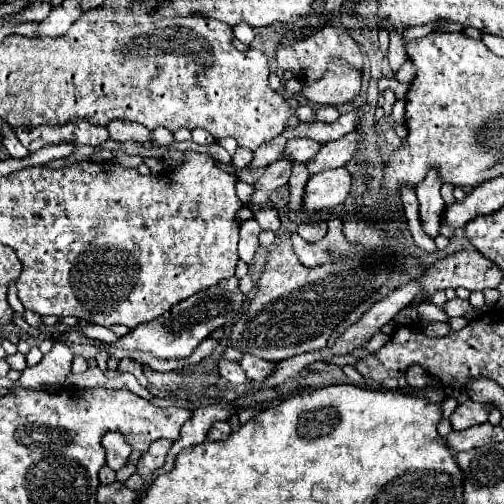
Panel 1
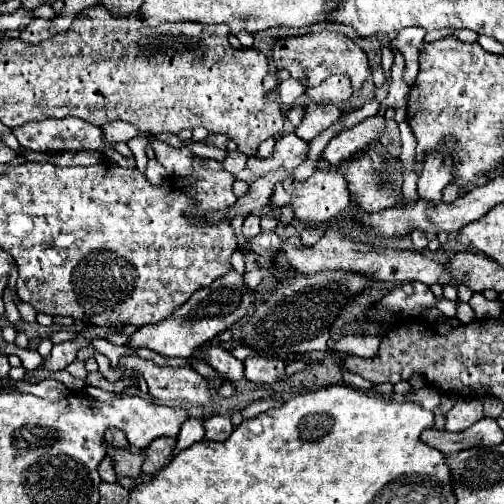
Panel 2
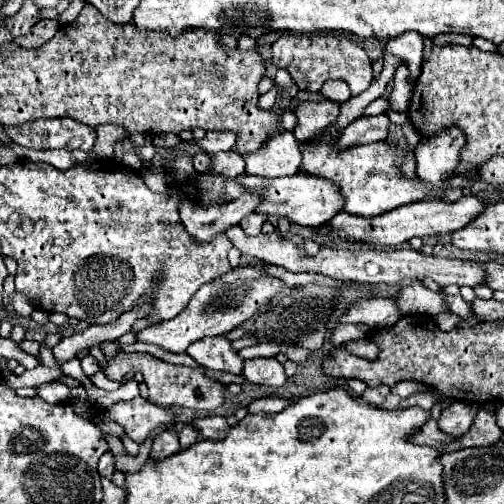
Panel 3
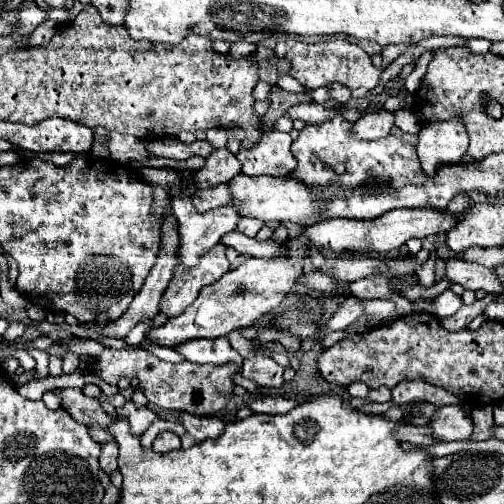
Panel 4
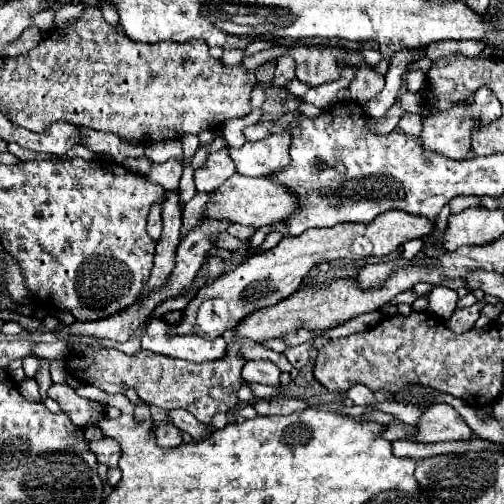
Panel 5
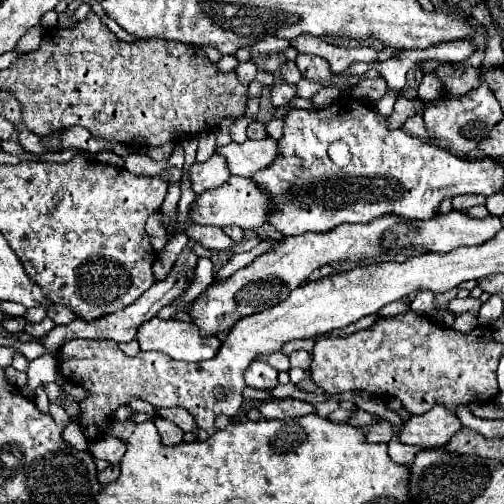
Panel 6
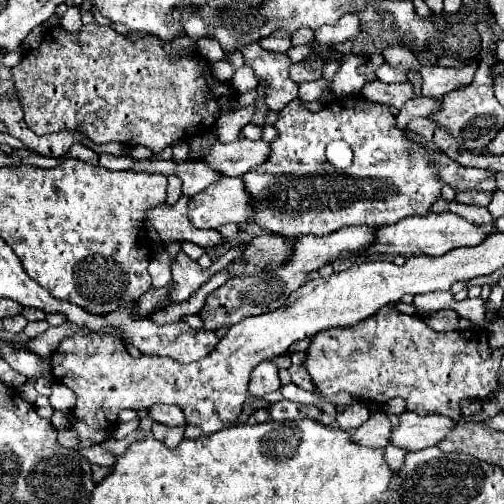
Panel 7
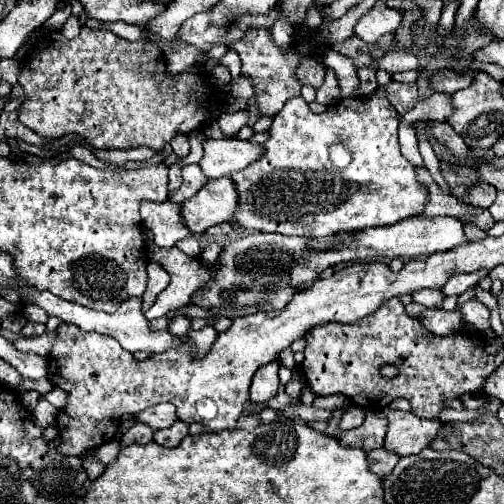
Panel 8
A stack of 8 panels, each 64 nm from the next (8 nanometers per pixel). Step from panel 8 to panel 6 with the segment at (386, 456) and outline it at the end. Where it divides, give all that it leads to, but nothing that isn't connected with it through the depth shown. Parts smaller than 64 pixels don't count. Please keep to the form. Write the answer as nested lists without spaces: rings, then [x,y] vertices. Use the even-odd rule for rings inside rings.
[[[398,436],[388,442],[388,456],[390,456],[396,464],[408,466],[420,450],[422,450],[422,448],[418,448],[418,446],[406,446],[406,444],[402,444],[402,442],[398,440]]]

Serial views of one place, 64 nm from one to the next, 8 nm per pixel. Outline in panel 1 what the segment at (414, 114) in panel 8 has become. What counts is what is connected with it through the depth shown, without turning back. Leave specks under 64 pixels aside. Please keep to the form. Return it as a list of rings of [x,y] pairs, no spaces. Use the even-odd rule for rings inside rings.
[[[350,132],[350,134],[342,136],[340,140],[326,142],[318,150],[318,154],[308,162],[310,174],[322,172],[322,170],[330,170],[330,168],[346,166],[352,160],[356,148],[358,148],[358,132]]]

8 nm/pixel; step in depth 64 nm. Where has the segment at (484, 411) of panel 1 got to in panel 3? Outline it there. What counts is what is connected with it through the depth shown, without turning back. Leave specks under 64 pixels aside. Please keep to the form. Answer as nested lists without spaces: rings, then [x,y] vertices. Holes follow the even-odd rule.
[[[452,402],[448,408],[442,410],[440,418],[438,418],[438,428],[454,438],[464,436],[470,426],[472,426],[472,418],[478,412],[478,404],[464,404],[464,402]]]

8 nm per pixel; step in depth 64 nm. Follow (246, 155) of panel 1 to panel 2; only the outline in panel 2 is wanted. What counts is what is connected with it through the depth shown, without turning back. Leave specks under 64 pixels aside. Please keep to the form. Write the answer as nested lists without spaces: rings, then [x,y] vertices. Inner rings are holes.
[[[228,152],[226,154],[226,158],[224,158],[224,170],[228,170],[230,174],[238,174],[240,170],[244,170],[244,166],[246,166],[246,160],[248,160],[248,156],[244,156],[242,152]]]

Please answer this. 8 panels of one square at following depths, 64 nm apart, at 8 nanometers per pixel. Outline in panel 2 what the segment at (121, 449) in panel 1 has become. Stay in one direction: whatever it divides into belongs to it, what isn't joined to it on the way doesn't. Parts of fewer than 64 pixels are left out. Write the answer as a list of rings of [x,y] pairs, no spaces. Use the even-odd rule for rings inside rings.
[[[108,428],[108,432],[106,432],[106,442],[108,442],[108,456],[112,456],[112,448],[114,446],[118,446],[118,448],[128,448],[128,440],[126,440],[126,436],[124,436],[124,432],[122,430],[110,430]]]

